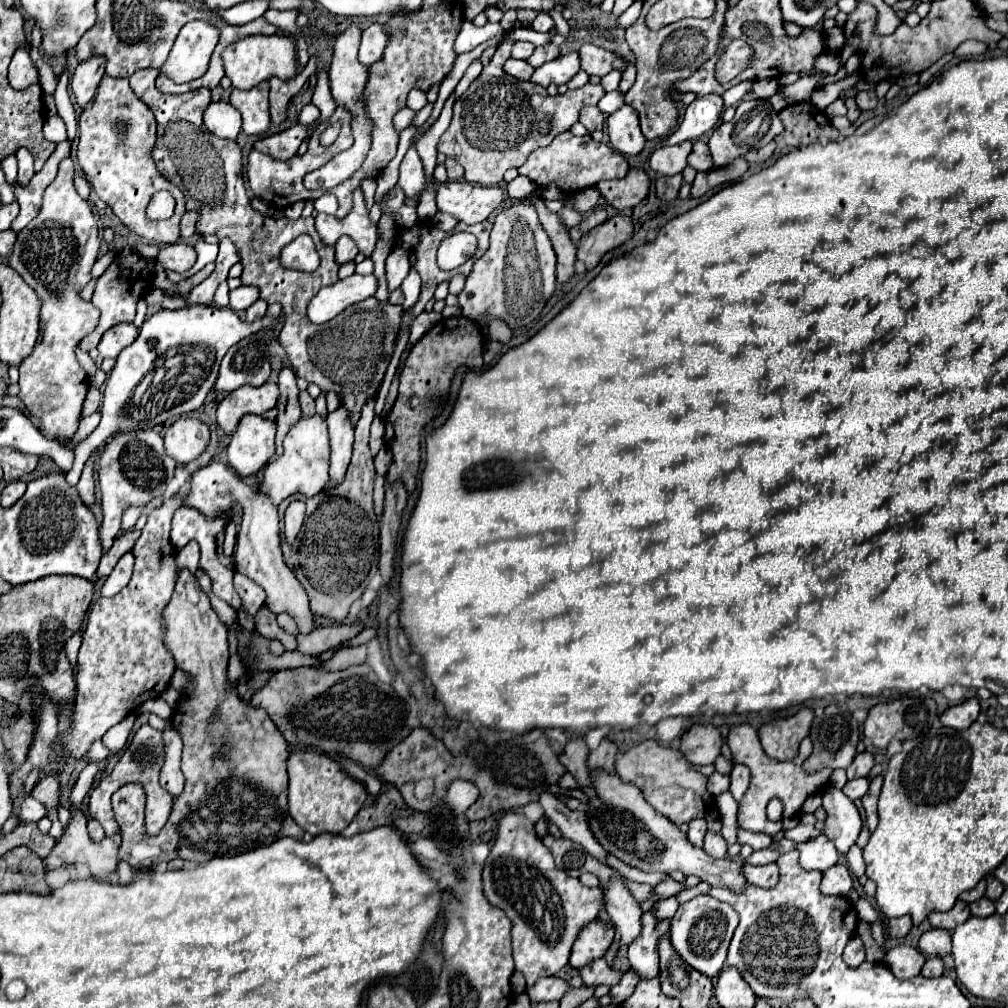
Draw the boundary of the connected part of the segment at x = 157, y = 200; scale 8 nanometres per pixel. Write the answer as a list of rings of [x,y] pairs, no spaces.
[[[156,192],[156,196],[152,196],[148,208],[146,208],[146,218],[148,220],[166,220],[168,216],[174,214],[174,198],[170,192]]]

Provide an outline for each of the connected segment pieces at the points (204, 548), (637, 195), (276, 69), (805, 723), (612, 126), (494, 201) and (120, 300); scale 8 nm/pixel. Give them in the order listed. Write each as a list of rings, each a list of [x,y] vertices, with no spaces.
[[[180,506],[174,512],[172,518],[172,532],[170,532],[170,542],[176,550],[184,548],[190,540],[196,540],[200,544],[200,570],[204,570],[210,580],[212,580],[212,592],[222,598],[224,602],[228,602],[234,610],[240,608],[240,598],[232,586],[232,576],[234,576],[234,564],[232,558],[226,558],[222,554],[222,540],[224,540],[224,516],[220,520],[204,520],[204,516],[200,516],[200,512],[196,512],[194,508],[184,508]]]
[[[630,168],[626,178],[622,180],[602,180],[596,184],[600,196],[618,212],[626,208],[634,208],[642,202],[650,190],[650,178],[644,170]]]
[[[254,34],[254,36],[248,36],[248,38],[236,42],[236,44],[230,44],[222,52],[222,64],[224,64],[226,76],[232,80],[232,86],[242,88],[242,90],[248,90],[248,88],[260,84],[262,80],[272,78],[272,76],[292,78],[298,72],[296,46],[290,36],[280,36],[280,34],[276,34],[276,36]]]
[[[810,708],[798,710],[790,718],[778,718],[764,722],[758,730],[764,752],[776,760],[792,760],[798,752],[798,744],[808,736],[814,712]]]
[[[624,104],[616,112],[612,112],[606,122],[608,122],[610,142],[620,154],[636,156],[642,152],[646,140],[640,132],[640,124],[638,124],[638,116],[634,108],[628,108]]]
[[[468,182],[436,184],[436,202],[440,212],[448,212],[466,224],[482,222],[504,200],[500,186],[476,186]]]
[[[124,244],[124,246],[116,252],[112,264],[110,264],[110,266],[104,270],[104,274],[96,280],[92,304],[98,306],[98,310],[102,312],[102,316],[100,316],[98,328],[96,328],[90,336],[86,336],[86,338],[82,340],[84,352],[96,348],[98,342],[100,342],[100,338],[102,338],[102,334],[104,334],[108,328],[112,328],[112,326],[116,326],[116,324],[120,324],[120,322],[132,322],[132,320],[134,320],[134,316],[136,316],[136,304],[138,304],[138,300],[148,292],[148,288],[150,288],[150,284],[152,284],[152,268],[150,268],[150,262],[152,262],[152,258],[144,258],[144,256],[136,250],[134,244]]]

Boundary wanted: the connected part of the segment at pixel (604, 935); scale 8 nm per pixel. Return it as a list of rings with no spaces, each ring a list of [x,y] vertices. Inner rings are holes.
[[[600,920],[588,922],[584,926],[584,930],[580,930],[580,934],[576,936],[576,942],[574,942],[572,954],[570,954],[570,966],[582,968],[590,960],[602,958],[606,954],[608,946],[612,944],[612,938],[614,938],[612,924],[604,924]]]

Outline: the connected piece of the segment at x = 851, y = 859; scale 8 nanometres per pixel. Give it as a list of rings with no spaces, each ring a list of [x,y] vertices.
[[[852,846],[848,852],[846,852],[846,862],[848,862],[848,868],[850,872],[860,878],[864,874],[864,860],[862,860],[862,850],[858,846]]]

